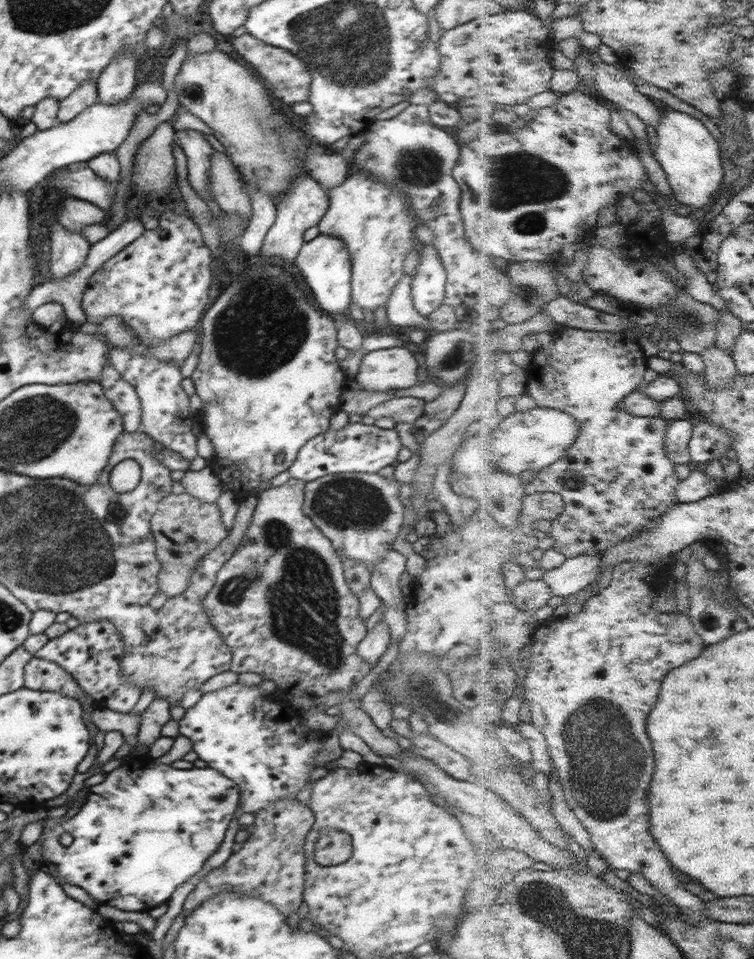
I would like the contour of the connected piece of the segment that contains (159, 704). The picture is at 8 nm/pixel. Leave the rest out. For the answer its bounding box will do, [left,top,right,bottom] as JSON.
[137,697,171,750]

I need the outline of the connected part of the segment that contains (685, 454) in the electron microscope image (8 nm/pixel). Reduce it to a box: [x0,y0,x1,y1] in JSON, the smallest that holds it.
[666,418,695,465]

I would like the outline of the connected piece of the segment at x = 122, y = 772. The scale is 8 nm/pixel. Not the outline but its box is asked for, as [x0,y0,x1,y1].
[41,751,240,912]

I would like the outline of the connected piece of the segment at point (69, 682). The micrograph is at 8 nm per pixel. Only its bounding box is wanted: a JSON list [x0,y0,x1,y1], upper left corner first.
[24,657,82,701]

